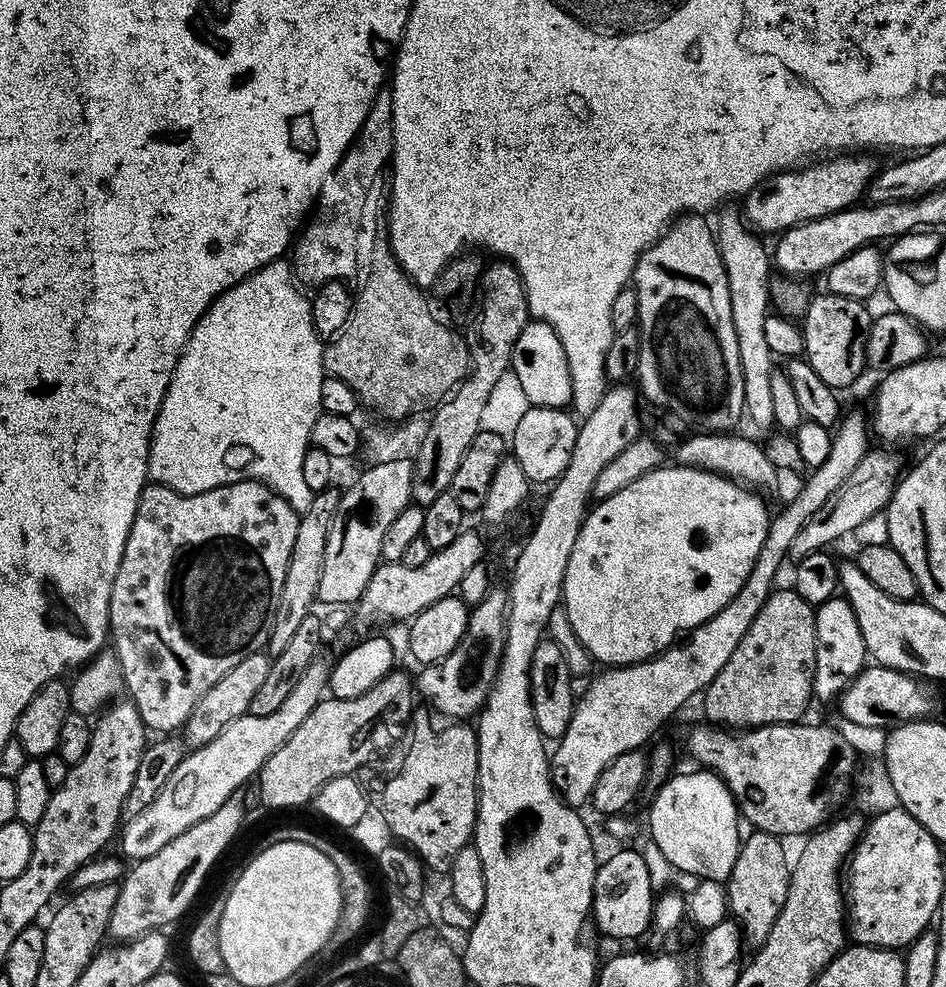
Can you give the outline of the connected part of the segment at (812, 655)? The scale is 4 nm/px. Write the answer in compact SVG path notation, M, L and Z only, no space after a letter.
M777 587L766 598L766 602L762 606L762 610L758 610L758 618L754 618L754 622L750 622L750 630L746 630L746 638L742 638L742 642L738 642L738 650L734 650L734 654L730 654L730 662L726 662L726 666L722 666L722 670L718 674L718 678L714 678L714 682L703 693L704 712L707 723L713 726L723 726L729 730L747 730L750 728L761 728L767 724L791 724L799 721L800 716L808 708L808 703L813 703L812 683L814 682L814 666L816 665L816 635L814 634L814 618L816 610L813 605L806 602L806 598L802 598L791 587Z

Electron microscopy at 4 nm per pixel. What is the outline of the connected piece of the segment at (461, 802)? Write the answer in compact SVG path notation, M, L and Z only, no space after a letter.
M448 722L437 732L428 732L408 752L400 776L392 776L378 792L378 798L388 808L391 835L403 842L420 857L429 869L446 870L454 862L458 850L469 847L476 830L476 802L478 799L478 742L476 730L468 722Z

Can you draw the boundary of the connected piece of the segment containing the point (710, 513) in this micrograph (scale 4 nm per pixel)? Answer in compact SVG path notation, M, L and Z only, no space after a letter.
M668 467L655 468L653 472L630 482L630 486L622 486L618 494L599 501L585 516L578 530L578 542L574 542L574 550L570 550L570 562L566 566L566 578L562 589L562 607L570 618L570 626L582 647L588 651L593 661L600 663L601 660L601 665L604 666L637 664L640 660L649 660L651 656L657 656L663 648L675 644L681 634L705 624L710 617L718 614L718 610L722 610L726 602L736 597L742 582L746 582L754 566L754 558L758 558L758 550L762 550L762 542L768 533L770 511L768 512L767 506L756 497L759 495L743 483L719 472L707 472L701 468Z

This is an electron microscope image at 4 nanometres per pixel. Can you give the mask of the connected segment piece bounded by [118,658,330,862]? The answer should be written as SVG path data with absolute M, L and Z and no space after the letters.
M317 658L310 666L306 666L306 674L298 678L298 686L286 698L281 708L275 714L266 714L266 718L246 715L230 722L214 742L206 742L206 746L193 748L178 762L174 774L170 774L166 786L162 786L158 798L142 810L142 814L128 820L118 836L119 851L129 861L135 862L150 858L150 854L158 854L166 842L174 842L178 834L186 834L190 826L208 820L222 802L241 791L240 787L248 779L255 777L263 768L265 762L302 726L306 714L314 710L314 706L325 699L328 692L329 665L323 664L323 659Z

